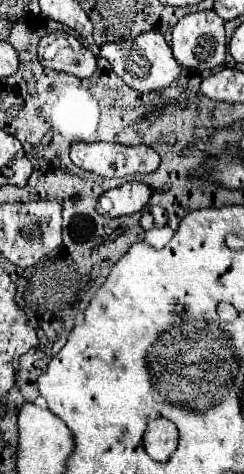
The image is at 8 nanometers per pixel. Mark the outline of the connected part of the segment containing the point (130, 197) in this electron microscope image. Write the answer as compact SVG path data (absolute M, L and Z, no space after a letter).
M127 182L105 192L97 202L97 212L109 218L141 212L151 198L151 188L145 182Z

